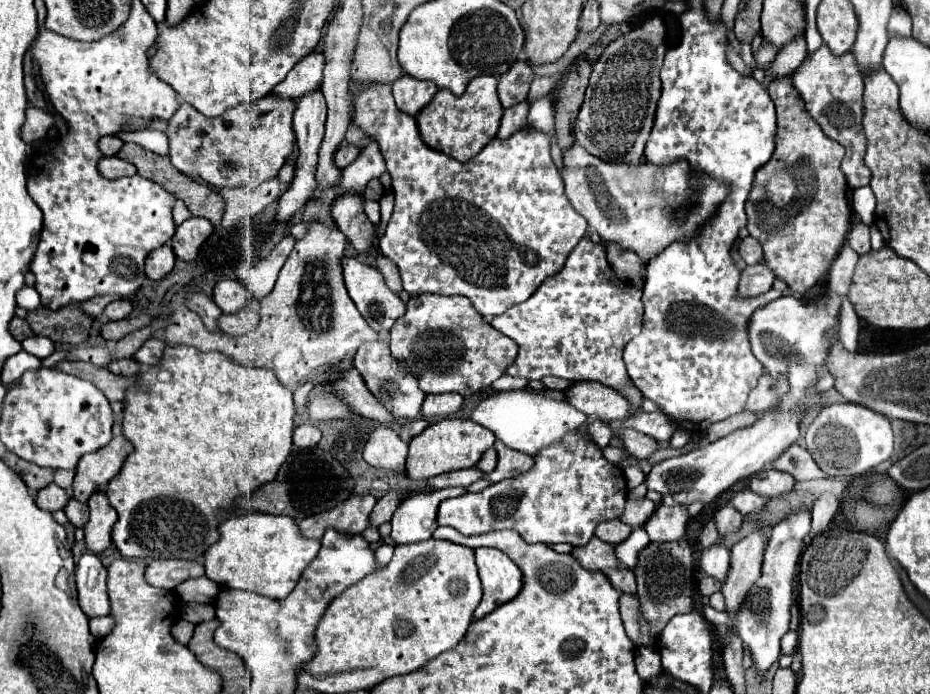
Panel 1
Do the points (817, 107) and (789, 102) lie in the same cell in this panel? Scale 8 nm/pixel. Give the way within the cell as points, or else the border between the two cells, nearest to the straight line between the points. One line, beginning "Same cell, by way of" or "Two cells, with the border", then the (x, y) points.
Two cells, with the border (794, 73), (791, 81), (794, 83), (795, 89), (798, 90), (799, 97), (803, 98), (807, 113), (820, 125), (826, 136), (837, 142)

